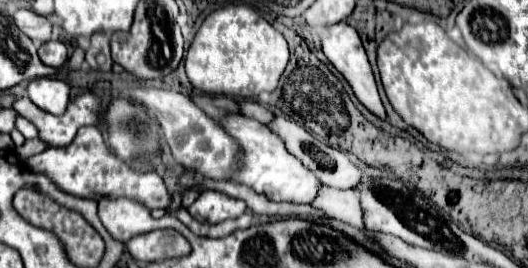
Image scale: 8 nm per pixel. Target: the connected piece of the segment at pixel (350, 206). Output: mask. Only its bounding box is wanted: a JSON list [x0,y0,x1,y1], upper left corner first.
[313,188,365,228]

